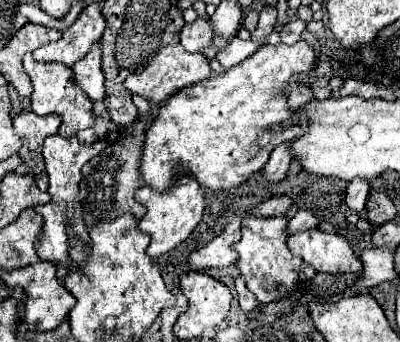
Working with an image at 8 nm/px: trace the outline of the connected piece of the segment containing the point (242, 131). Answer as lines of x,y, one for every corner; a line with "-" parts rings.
300,40
292,46
288,44
266,44
256,54
248,56
242,64
226,70
224,74
212,76
200,84
188,86
178,90
176,96
170,96
168,102
162,104
160,114
156,122
152,124
152,130
146,132
146,142
144,142
144,156
142,156
142,166
140,172
146,180
148,186
156,190
166,190
170,182
174,180
174,170
190,170
190,174
200,182
202,188
212,188
212,190
226,190
232,186
242,184
250,174
258,172
264,168
268,162
270,152
286,142
292,142
300,138
302,134
308,132
308,118
300,116
292,126
280,128
280,130
270,130
272,124
276,122
286,122
296,116
296,110
288,106
288,86
296,84
298,74
308,74
314,64
316,64
316,54
314,48

